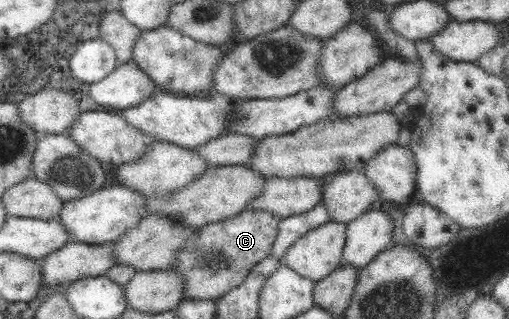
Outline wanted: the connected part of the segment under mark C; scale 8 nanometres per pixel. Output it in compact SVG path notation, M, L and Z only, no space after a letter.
M245 208L237 216L199 227L167 268L183 276L184 298L218 299L239 286L252 266L270 254L279 221L269 211Z

